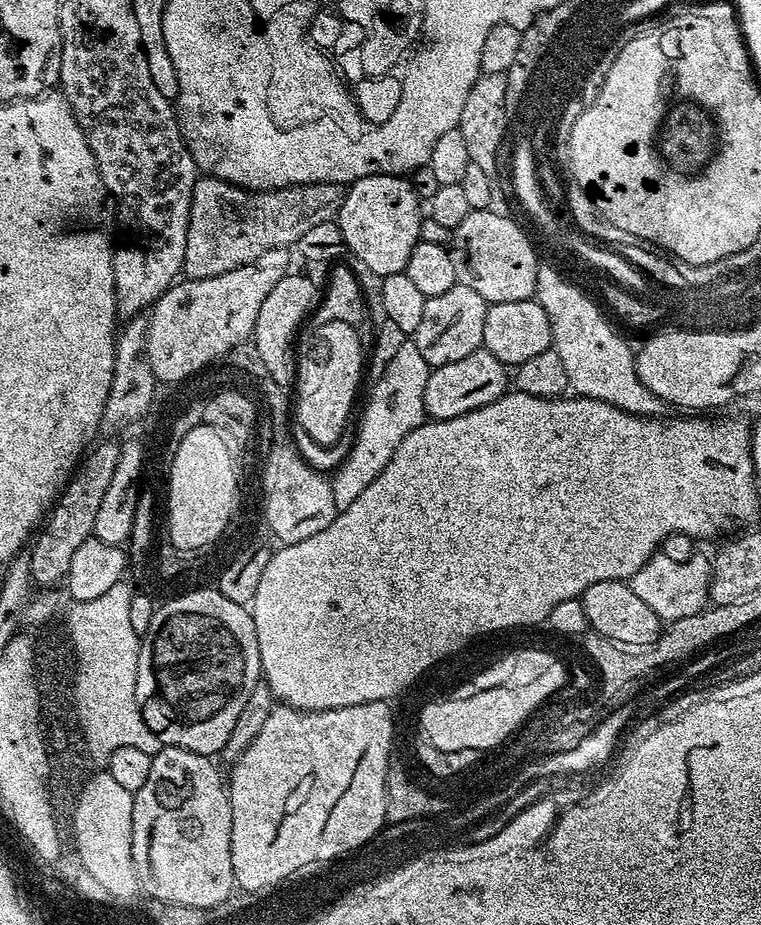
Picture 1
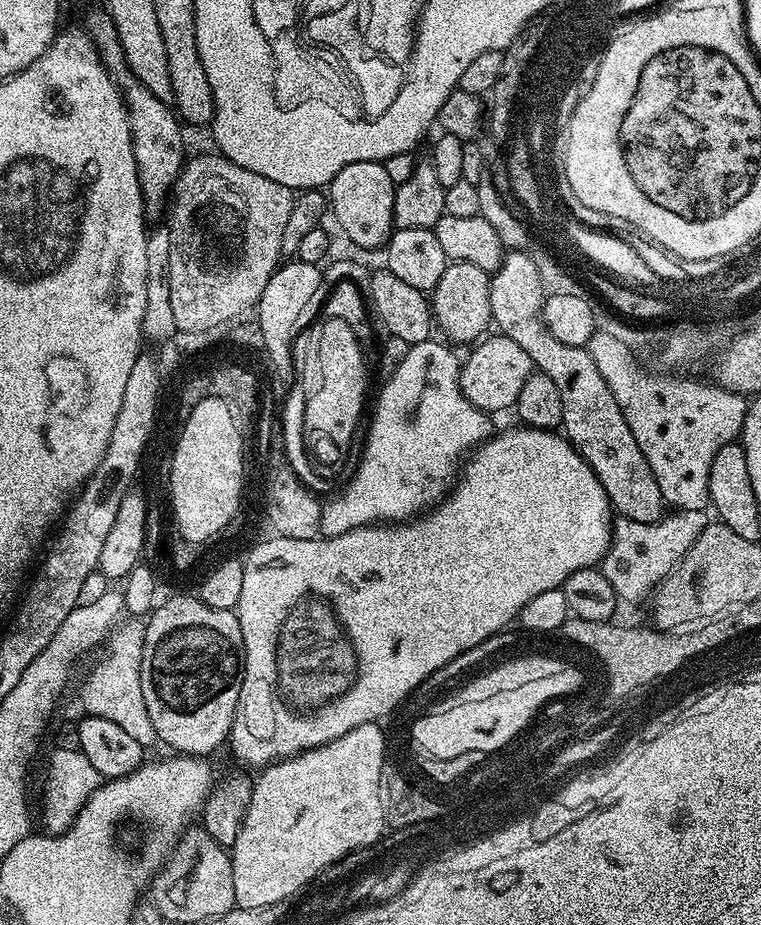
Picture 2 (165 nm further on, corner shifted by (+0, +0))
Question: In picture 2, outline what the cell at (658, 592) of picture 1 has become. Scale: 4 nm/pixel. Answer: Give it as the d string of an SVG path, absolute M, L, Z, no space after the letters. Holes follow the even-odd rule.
M672 510L658 522L634 522L633 520L617 519L612 526L612 541L606 550L604 559L598 567L604 573L606 582L616 591L617 597L628 604L636 604L639 600L647 601L657 586L679 566L680 560L691 546L702 530L710 523L710 516L704 510Z

